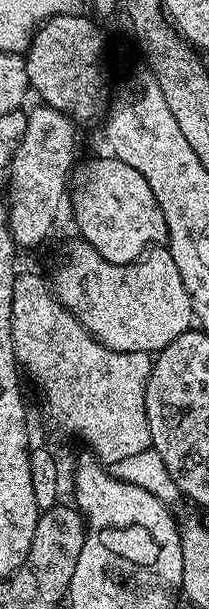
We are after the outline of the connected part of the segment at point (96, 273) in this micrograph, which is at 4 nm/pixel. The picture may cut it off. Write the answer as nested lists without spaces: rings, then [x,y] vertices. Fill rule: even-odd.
[[[75,238],[75,241],[68,246],[63,252],[63,257],[59,260],[59,265],[51,272],[51,280],[49,276],[49,287],[58,300],[59,305],[67,308],[81,322],[81,326],[85,331],[93,337],[96,342],[103,344],[109,350],[117,350],[118,352],[146,352],[148,354],[158,354],[162,348],[169,346],[169,342],[173,342],[173,338],[177,338],[183,332],[188,331],[192,327],[193,317],[191,314],[191,299],[185,290],[185,282],[181,282],[181,273],[177,271],[177,262],[173,262],[171,253],[166,247],[155,246],[143,253],[138,260],[132,264],[114,264],[113,262],[105,262],[105,258],[101,258],[101,254],[97,254],[97,250],[93,250],[93,246],[89,246],[82,238]]]

